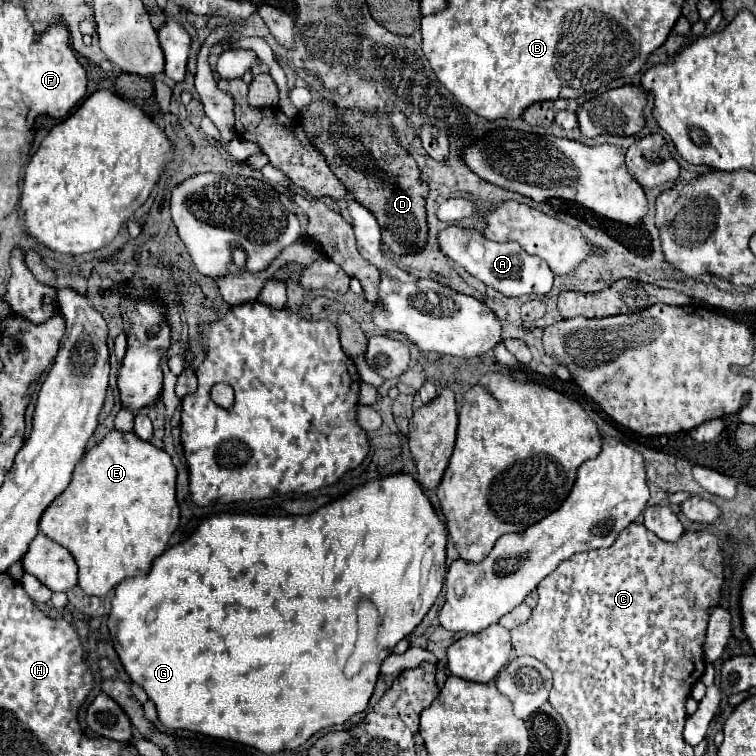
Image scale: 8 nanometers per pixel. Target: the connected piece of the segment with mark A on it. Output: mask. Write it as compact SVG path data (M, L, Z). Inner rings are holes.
M452 224L440 232L440 246L446 256L460 264L468 274L484 282L486 286L502 292L504 296L524 296L538 294L544 296L552 288L552 270L542 258L528 256L518 242L492 242L484 238L480 230L468 230Z

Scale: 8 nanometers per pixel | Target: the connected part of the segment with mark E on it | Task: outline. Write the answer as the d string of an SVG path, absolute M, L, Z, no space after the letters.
M112 430L100 444L84 454L68 488L42 514L40 530L46 536L38 534L30 542L30 548L22 558L22 566L52 592L68 592L78 584L86 594L106 596L122 580L146 574L152 568L154 558L166 550L178 524L180 508L176 502L176 468L172 458L150 442L136 438L134 432Z

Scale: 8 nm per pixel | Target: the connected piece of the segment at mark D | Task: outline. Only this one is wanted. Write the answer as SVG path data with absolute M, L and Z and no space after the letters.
M314 100L300 110L300 122L308 140L324 154L330 170L348 188L358 204L372 212L382 230L382 242L392 254L416 254L426 246L428 186L420 180L414 158L392 138L388 116L366 116L356 110L340 110L330 100Z

